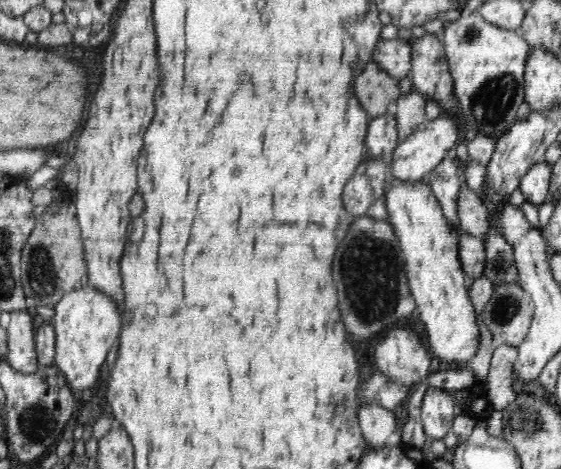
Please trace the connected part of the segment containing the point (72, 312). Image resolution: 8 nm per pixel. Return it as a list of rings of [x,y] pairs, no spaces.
[[[83,284],[74,291],[66,292],[58,300],[55,306],[55,315],[52,323],[55,331],[55,360],[54,366],[58,366],[66,377],[66,384],[70,384],[75,396],[84,389],[92,388],[99,378],[100,366],[106,361],[110,348],[112,348],[120,337],[121,332],[121,312],[110,297],[103,295],[91,285]]]

